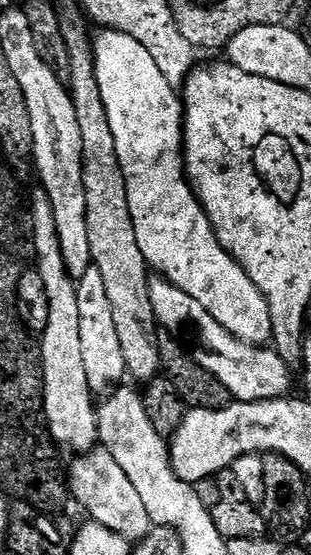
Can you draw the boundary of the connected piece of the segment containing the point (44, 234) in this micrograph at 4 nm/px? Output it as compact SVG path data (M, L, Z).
M35 189L34 202L29 203L30 219L34 225L33 257L36 259L36 269L44 280L44 287L48 298L48 327L40 336L39 350L41 352L42 371L44 372L44 404L45 416L49 424L51 437L57 445L68 446L75 453L88 453L99 443L97 407L92 402L93 391L88 384L87 373L84 372L83 356L80 341L80 313L77 304L77 285L66 270L64 256L61 254L60 242L56 232L56 218L52 216L52 204L48 200L45 190Z

